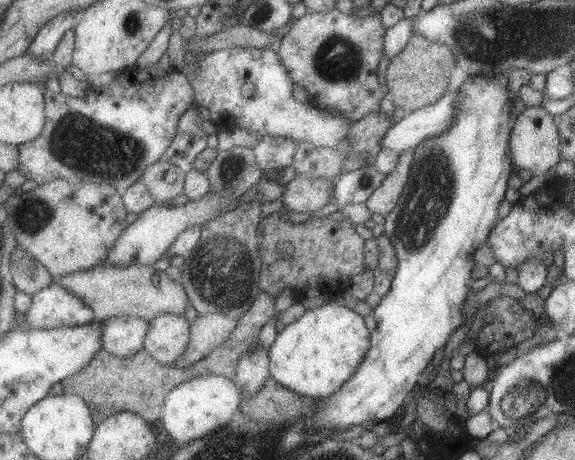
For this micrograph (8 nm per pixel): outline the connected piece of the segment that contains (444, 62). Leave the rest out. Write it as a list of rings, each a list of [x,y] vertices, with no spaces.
[[[412,34],[399,55],[389,58],[385,71],[385,94],[392,100],[394,107],[402,108],[405,113],[413,112],[435,103],[447,91],[454,67],[455,57],[447,45],[427,40],[423,35]]]

